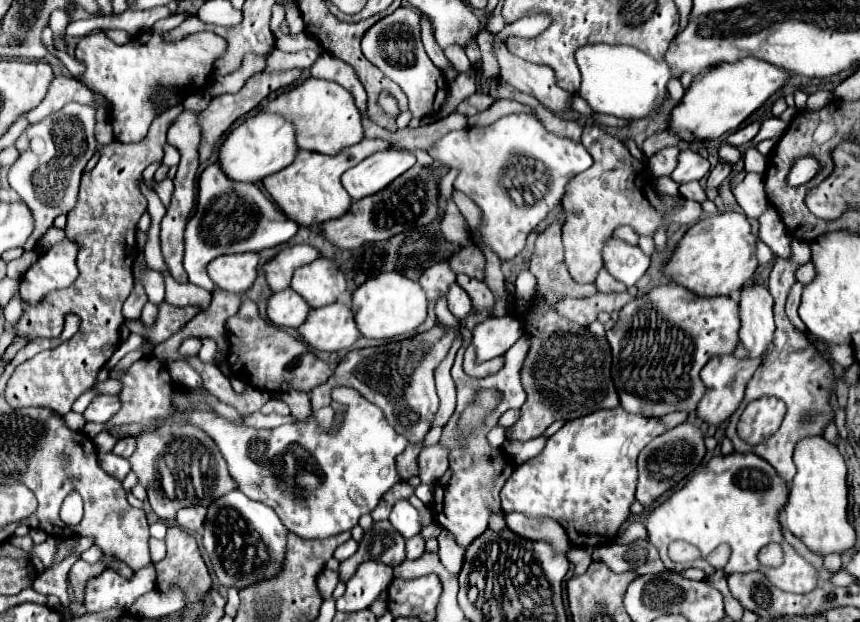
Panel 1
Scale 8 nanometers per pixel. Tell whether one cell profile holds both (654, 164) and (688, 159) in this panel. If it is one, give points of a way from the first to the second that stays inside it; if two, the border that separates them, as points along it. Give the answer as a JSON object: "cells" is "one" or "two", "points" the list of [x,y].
{"cells":"two","points":[[671,177],[671,174],[675,171],[675,168],[677,167],[678,155],[680,154],[680,152]]}

